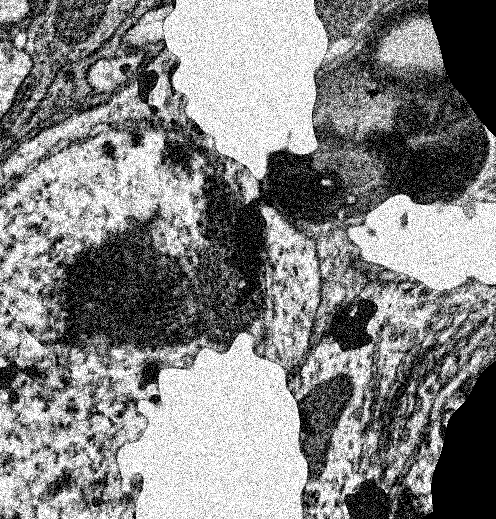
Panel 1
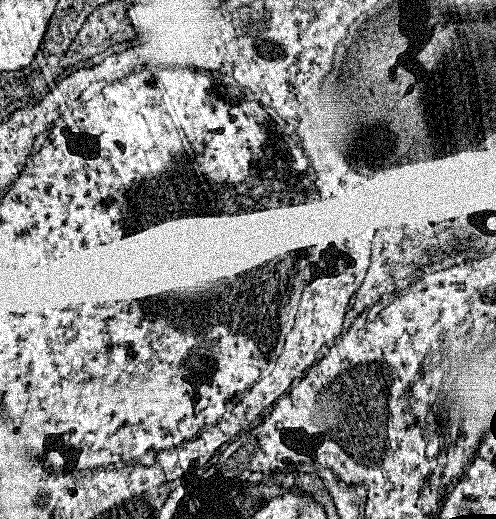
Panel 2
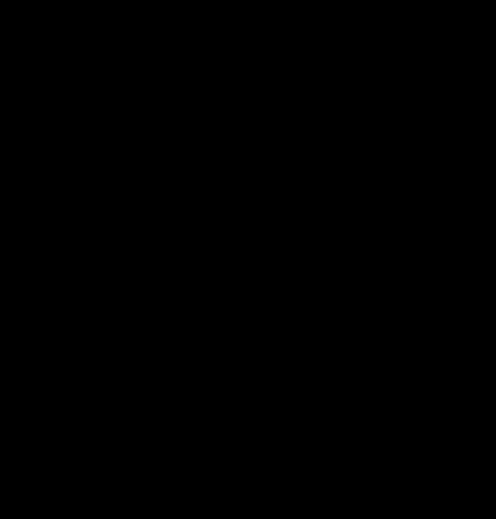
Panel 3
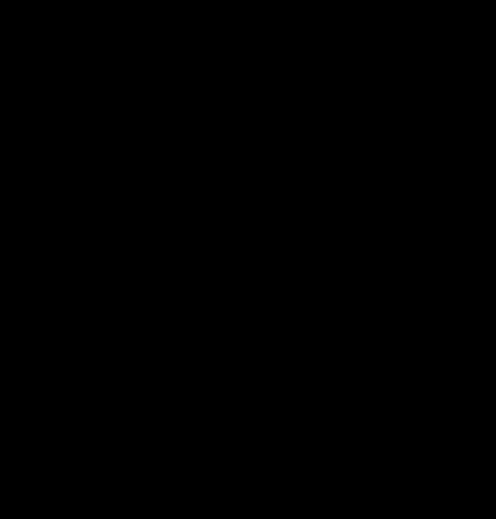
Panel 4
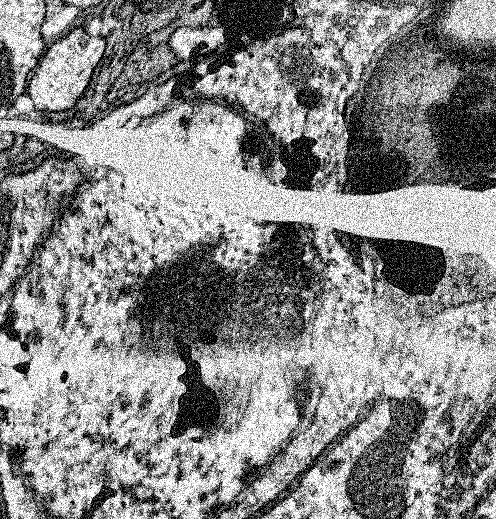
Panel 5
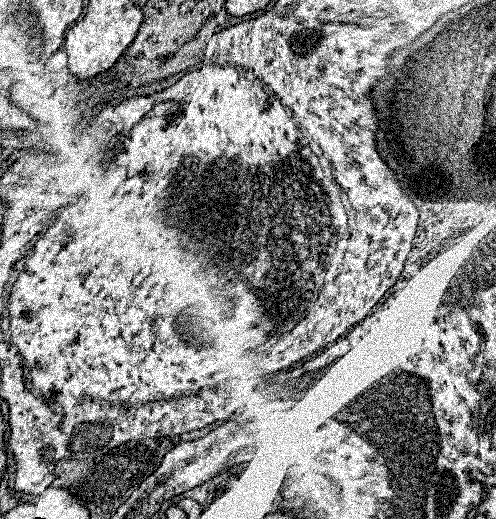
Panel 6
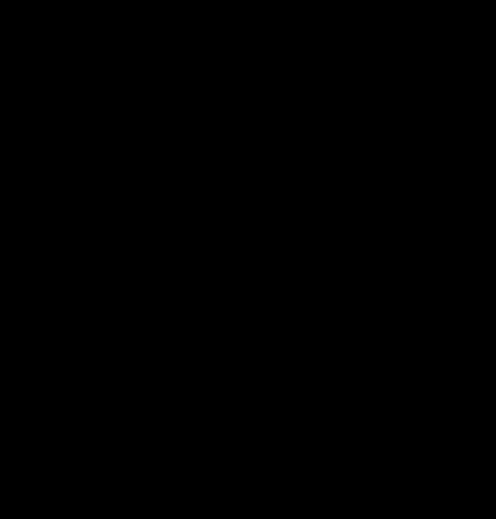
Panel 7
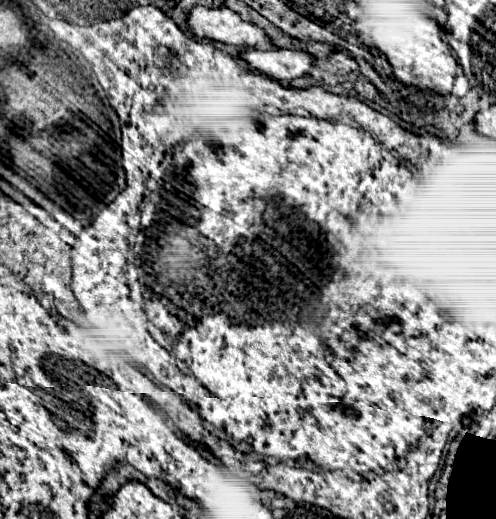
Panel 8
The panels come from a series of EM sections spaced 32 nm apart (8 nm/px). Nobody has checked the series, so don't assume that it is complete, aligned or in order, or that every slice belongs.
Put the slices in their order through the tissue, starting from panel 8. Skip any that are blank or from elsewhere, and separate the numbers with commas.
8, 1, 5, 2, 6

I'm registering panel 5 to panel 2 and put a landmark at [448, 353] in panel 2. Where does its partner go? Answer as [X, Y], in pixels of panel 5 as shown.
[472, 402]

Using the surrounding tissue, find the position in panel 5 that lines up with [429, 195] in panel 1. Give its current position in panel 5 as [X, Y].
[477, 166]

